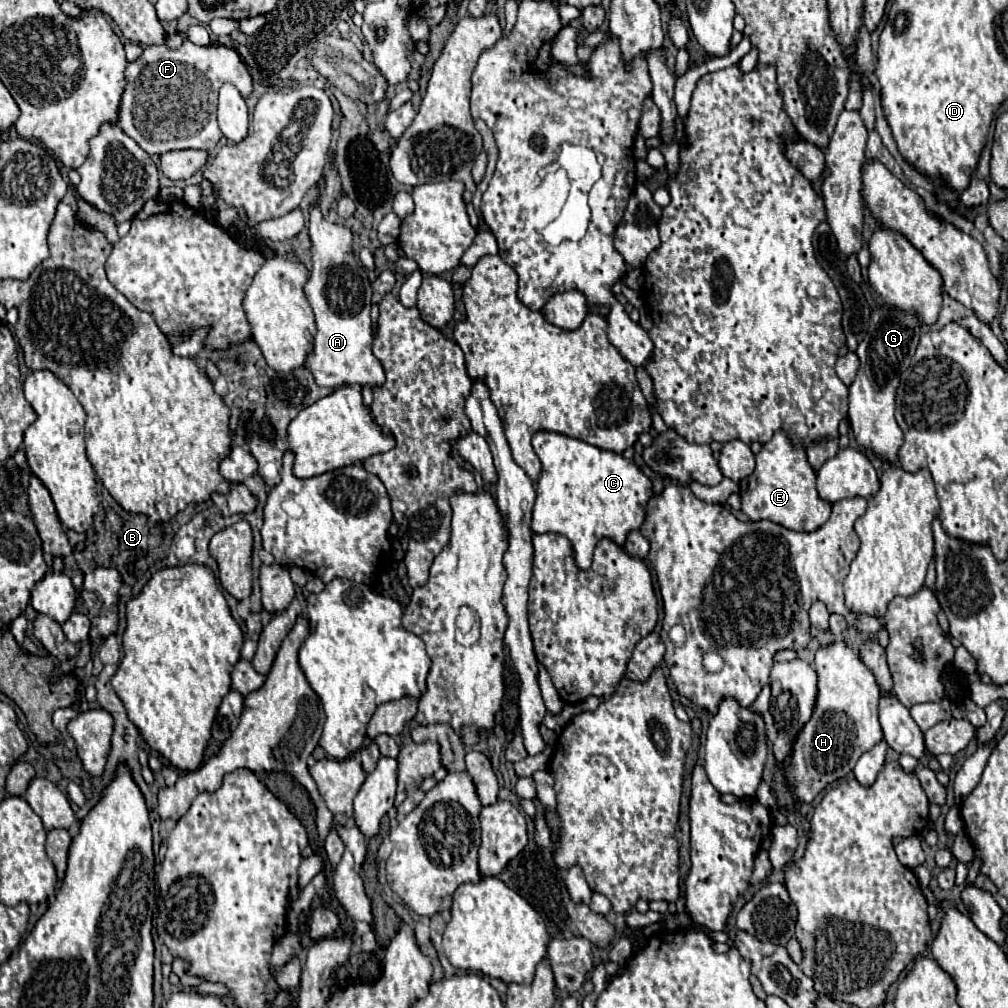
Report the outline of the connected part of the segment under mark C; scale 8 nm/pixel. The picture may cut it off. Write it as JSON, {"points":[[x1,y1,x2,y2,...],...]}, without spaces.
{"points":[[554,431,534,433,532,447,542,461,542,475,536,483,538,497,534,503,532,531,568,537,580,569,590,567,594,547,602,537,624,545,628,533,642,525,646,501,652,495,652,481,634,461]]}

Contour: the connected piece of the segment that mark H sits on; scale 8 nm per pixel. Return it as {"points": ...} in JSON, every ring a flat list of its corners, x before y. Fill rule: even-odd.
{"points":[[834,641,820,647,814,665,818,673,816,705,786,759,786,781,790,783,792,805,778,807,780,811,794,811,804,803,812,803,828,783,844,779,854,769,860,755,882,741,882,729,878,725,878,683,874,673,860,661,848,643]]}

